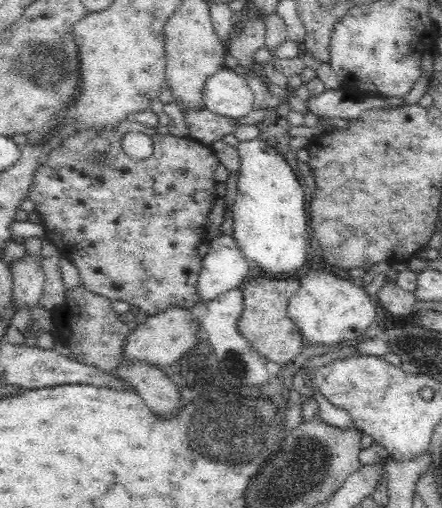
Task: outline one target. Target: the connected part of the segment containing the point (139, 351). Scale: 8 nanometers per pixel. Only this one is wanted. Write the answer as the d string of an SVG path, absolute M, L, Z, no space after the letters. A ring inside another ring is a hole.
M169 307L138 323L126 340L123 358L127 362L145 361L155 364L157 367L173 365L182 355L189 353L199 344L199 335L201 335L201 324L190 309Z

